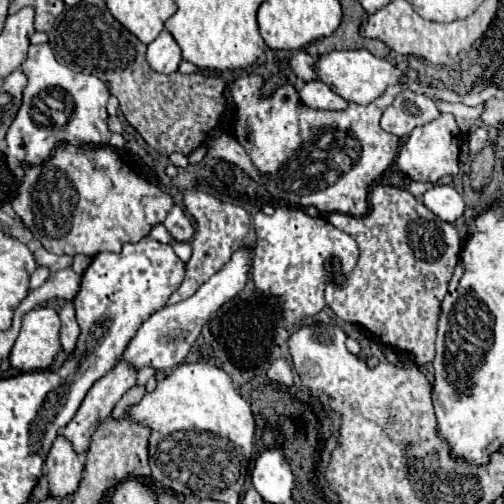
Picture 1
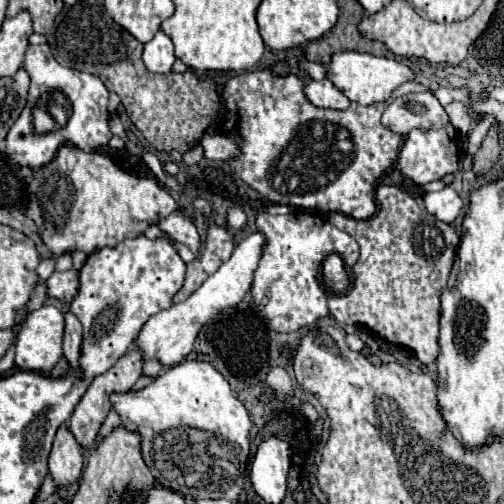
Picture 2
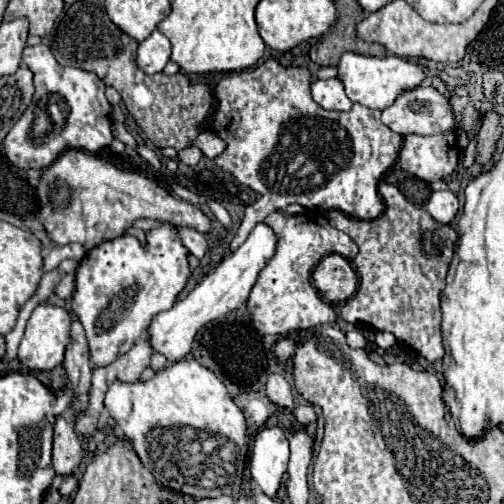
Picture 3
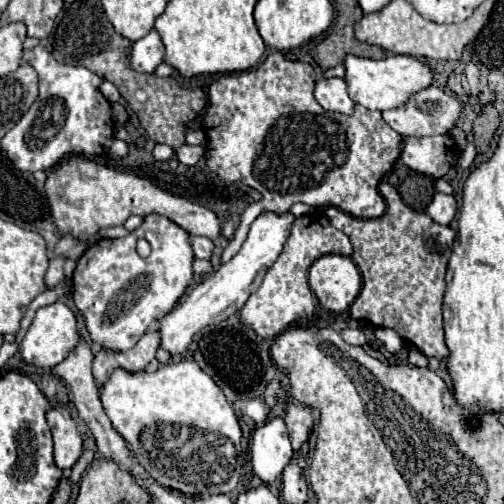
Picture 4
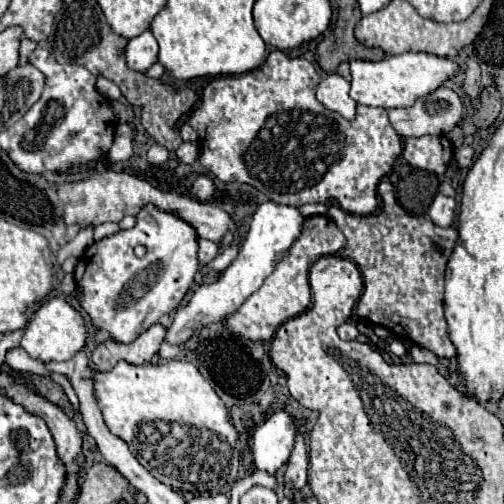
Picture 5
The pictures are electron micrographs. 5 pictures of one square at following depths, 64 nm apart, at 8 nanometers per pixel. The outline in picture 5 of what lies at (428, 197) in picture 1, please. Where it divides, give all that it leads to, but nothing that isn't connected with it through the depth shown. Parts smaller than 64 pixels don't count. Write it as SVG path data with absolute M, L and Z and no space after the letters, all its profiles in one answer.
M436 194L434 202L428 208L428 216L432 218L432 222L438 226L450 226L454 214L456 214L456 200L444 194Z

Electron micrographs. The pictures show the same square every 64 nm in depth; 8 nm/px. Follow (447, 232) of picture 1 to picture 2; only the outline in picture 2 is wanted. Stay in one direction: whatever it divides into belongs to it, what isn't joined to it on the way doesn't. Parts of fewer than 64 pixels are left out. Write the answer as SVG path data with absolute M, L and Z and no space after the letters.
M378 186L376 188L378 210L366 220L354 220L352 216L334 212L328 220L348 232L360 244L360 258L352 268L352 284L346 292L334 294L328 290L328 310L338 324L364 324L376 332L382 340L414 350L416 358L422 364L430 364L438 356L438 318L440 318L440 296L448 284L448 276L454 264L456 248L460 236L456 230L436 220L426 208L422 208L408 192L396 186Z

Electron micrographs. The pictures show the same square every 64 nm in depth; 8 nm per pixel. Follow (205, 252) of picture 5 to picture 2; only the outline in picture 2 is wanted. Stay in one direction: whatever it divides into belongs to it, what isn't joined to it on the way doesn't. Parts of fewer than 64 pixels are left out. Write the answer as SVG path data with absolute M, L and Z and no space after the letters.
M176 210L168 218L160 220L158 226L162 230L166 230L174 240L186 244L194 254L200 250L200 234L198 234L196 226L180 210Z

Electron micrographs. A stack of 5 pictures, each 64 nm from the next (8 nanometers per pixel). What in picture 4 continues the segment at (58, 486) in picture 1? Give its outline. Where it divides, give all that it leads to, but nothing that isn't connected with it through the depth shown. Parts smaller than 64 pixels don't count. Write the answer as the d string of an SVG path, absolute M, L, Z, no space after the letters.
M58 408L48 410L46 420L48 420L52 436L54 436L54 462L56 462L56 466L62 470L72 468L82 454L82 436L76 430L74 420Z

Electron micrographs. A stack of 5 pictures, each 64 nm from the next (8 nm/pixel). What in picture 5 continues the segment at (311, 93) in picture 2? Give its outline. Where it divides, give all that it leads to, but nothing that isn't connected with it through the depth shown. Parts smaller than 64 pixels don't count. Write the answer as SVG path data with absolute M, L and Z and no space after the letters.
M328 74L326 80L318 84L316 98L324 108L342 114L346 120L352 120L356 116L356 102L350 98L348 90L350 84L342 76Z

